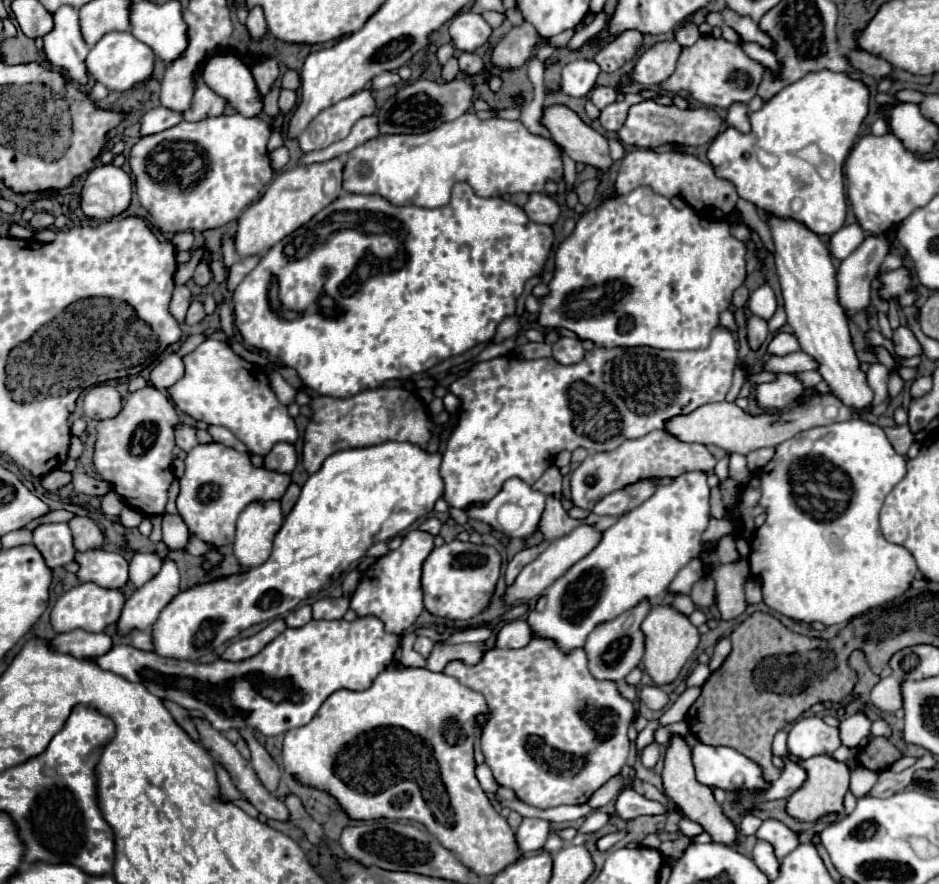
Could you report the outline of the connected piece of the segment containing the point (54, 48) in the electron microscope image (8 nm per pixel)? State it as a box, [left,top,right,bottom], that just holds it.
[43,7,89,85]

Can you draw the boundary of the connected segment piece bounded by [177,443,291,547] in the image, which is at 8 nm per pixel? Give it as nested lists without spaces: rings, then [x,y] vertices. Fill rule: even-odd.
[[[205,443],[193,447],[185,457],[185,473],[179,479],[177,511],[185,521],[189,535],[203,539],[213,547],[231,545],[235,539],[235,521],[251,501],[281,499],[291,483],[291,475],[255,467],[247,453],[239,453],[223,443]]]

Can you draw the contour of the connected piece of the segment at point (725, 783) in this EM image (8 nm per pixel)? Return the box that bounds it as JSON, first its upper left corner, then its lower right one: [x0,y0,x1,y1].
[693,741,769,793]

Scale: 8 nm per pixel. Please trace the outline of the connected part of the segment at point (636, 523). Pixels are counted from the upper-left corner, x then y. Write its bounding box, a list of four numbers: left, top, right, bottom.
[527,473,711,651]

